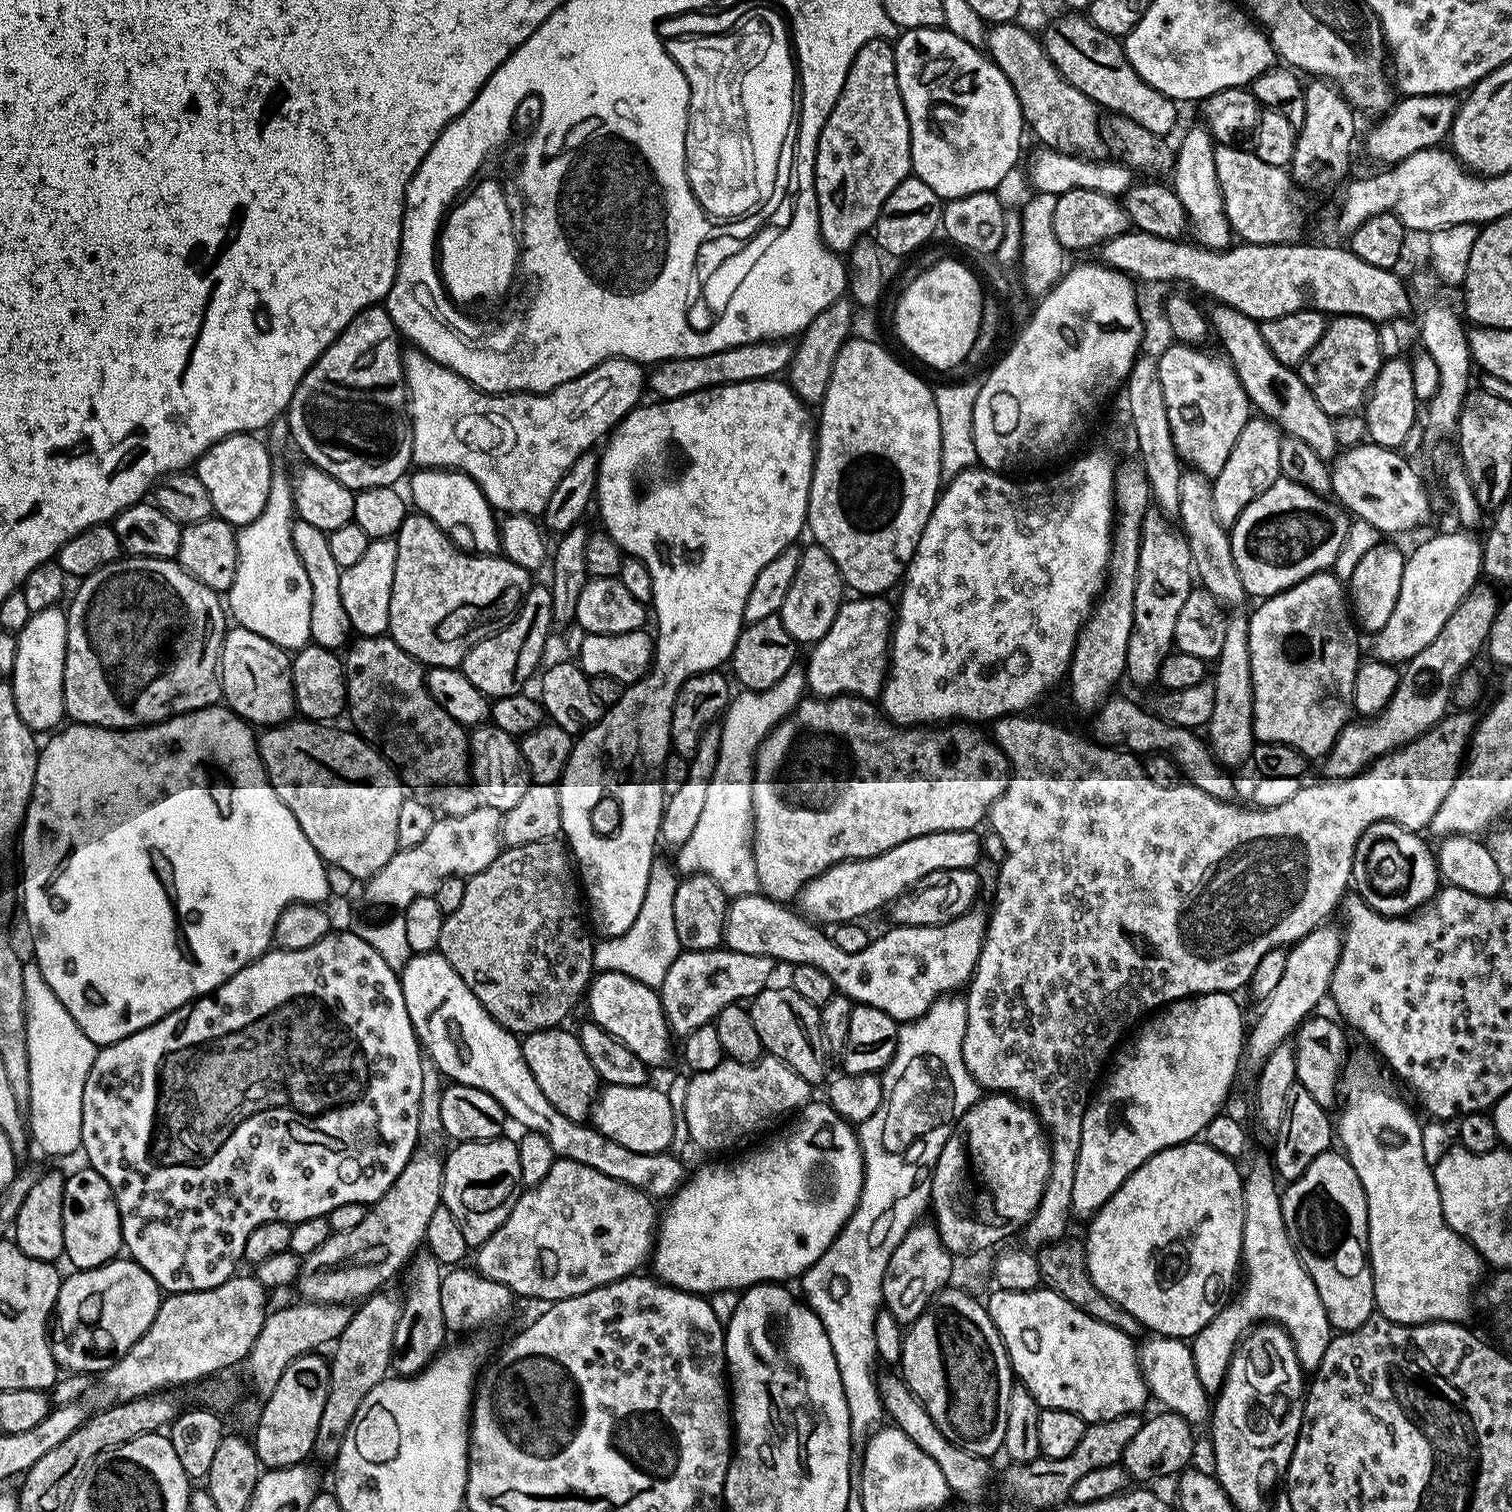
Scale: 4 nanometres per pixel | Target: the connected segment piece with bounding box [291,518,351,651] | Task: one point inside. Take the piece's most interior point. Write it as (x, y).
(329, 627)

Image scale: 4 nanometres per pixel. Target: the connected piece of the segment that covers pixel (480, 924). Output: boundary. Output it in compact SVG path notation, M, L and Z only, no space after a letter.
M563 839L530 842L526 846L518 846L517 848L505 847L498 854L498 858L494 858L494 862L490 862L490 866L486 866L486 870L465 879L466 895L462 898L458 910L447 913L444 917L442 934L436 943L440 955L446 958L446 962L450 962L450 966L454 966L458 978L462 978L462 982L466 982L466 986L470 986L474 998L478 998L478 1002L482 1002L482 1006L487 1012L508 1032L527 1034L547 1028L561 1027L565 1023L564 1019L575 1010L576 1003L579 1000L581 1003L582 997L588 991L588 985L592 983L594 940L588 937L588 932L584 929L584 912L580 909L582 888L578 883L578 872L576 876L575 871L577 872L577 869L574 867L573 857Z

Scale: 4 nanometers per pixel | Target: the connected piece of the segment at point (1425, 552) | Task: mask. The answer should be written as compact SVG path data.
M1455 530L1444 532L1424 540L1411 553L1407 553L1401 589L1394 612L1387 619L1386 626L1375 633L1375 659L1387 664L1403 665L1413 660L1434 638L1438 630L1446 626L1446 618L1458 610L1458 606L1477 587L1481 579L1481 541L1475 540L1471 531Z

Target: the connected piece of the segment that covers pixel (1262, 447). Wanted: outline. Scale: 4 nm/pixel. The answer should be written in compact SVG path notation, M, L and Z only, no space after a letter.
M1253 415L1242 426L1238 434L1238 442L1234 442L1234 450L1230 450L1230 458L1226 458L1226 466L1212 480L1212 493L1214 494L1214 514L1218 514L1218 522L1225 526L1231 526L1270 486L1274 486L1276 480L1281 479L1278 466L1278 454L1280 453L1280 441L1282 433L1280 428L1272 420L1265 420L1263 416Z

